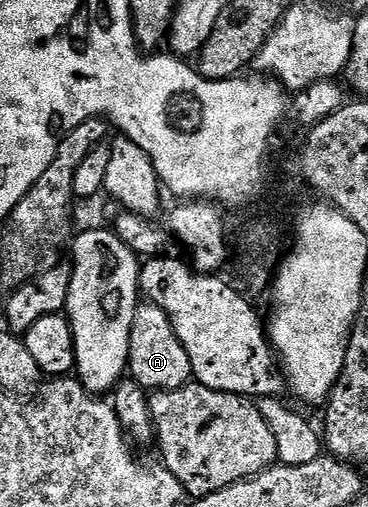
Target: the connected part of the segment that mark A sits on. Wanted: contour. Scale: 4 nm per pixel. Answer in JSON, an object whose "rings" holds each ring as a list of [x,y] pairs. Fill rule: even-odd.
{"rings":[[[145,301],[138,306],[130,335],[128,374],[146,392],[179,389],[193,379],[193,370],[181,342],[173,333],[169,318]]]}

